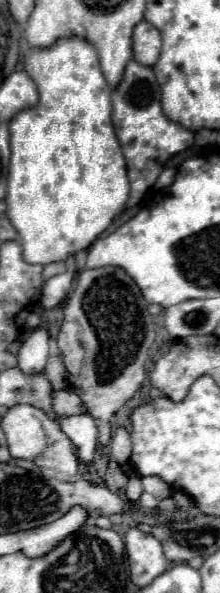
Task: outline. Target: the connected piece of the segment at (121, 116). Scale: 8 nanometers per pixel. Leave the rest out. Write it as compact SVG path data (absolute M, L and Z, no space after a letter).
M131 60L125 66L121 82L113 90L111 102L113 102L113 126L127 162L127 178L131 184L131 194L125 208L133 208L135 204L141 202L143 194L155 184L159 172L163 170L163 164L173 154L187 150L195 142L195 136L191 130L167 120L167 116L163 114L161 88L155 80L151 66L143 66Z

